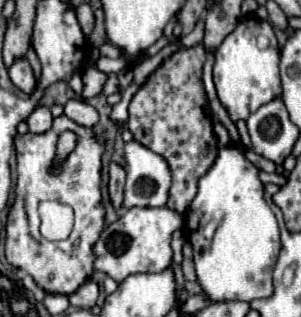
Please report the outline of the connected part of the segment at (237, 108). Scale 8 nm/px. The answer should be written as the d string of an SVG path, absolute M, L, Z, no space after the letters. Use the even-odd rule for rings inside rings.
M257 17L241 19L241 23L237 23L237 27L215 51L213 79L221 103L235 121L247 119L247 115L251 115L251 111L259 109L263 103L281 97L279 43L271 23Z

